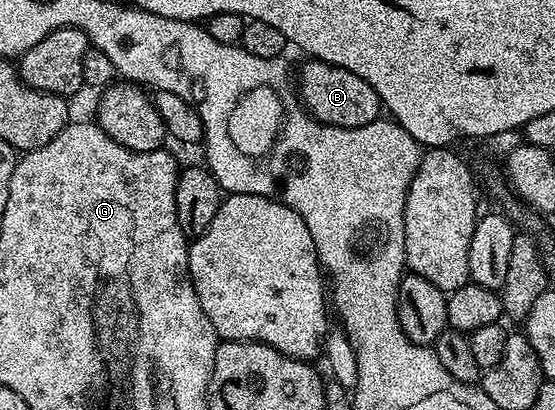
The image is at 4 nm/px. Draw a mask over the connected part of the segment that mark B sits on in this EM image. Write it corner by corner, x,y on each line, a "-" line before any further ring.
308,59
305,62
300,73
298,69
298,96
301,105
317,121
334,127
362,127
381,116
380,97
366,79
358,79
354,71
334,67
325,61

